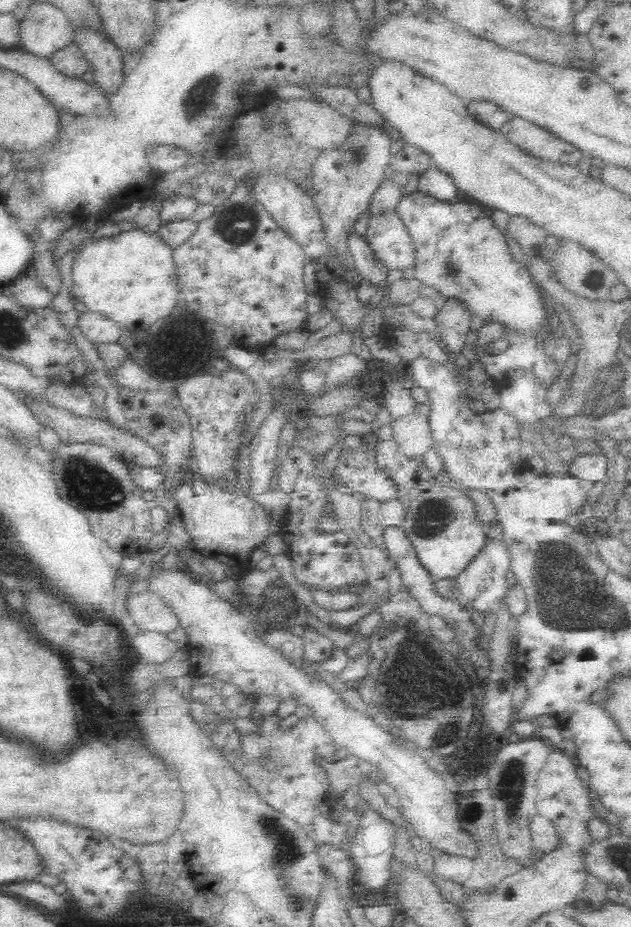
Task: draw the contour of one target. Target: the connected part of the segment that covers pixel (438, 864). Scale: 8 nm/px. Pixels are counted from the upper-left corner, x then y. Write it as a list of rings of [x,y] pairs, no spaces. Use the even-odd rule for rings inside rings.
[[[434,853],[433,872],[441,879],[463,884],[472,874],[473,860],[465,854]]]

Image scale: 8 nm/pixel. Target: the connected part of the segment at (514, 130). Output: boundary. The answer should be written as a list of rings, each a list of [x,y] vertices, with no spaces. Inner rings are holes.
[[[510,115],[499,132],[522,148],[534,150],[534,156],[552,158],[568,165],[578,165],[584,157],[584,153],[574,145],[518,115]]]

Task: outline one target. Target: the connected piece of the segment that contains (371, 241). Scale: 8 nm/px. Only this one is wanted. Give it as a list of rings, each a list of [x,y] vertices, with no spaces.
[[[397,207],[380,212],[370,210],[361,226],[361,235],[384,266],[403,280],[409,275],[415,247]]]

